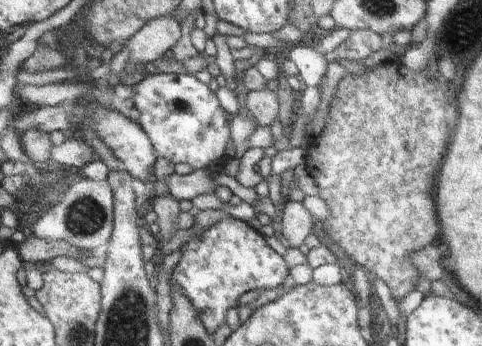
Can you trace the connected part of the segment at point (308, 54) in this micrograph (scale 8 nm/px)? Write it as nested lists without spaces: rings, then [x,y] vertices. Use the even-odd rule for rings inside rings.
[[[306,40],[294,45],[289,59],[298,66],[304,87],[325,87],[328,63],[331,60],[329,55],[314,50],[314,42]]]

